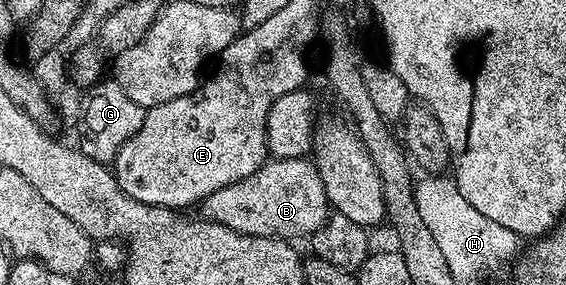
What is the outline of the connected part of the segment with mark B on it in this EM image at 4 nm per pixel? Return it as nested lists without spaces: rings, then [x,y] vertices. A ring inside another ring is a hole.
[[[288,158],[287,160],[271,159],[263,163],[261,168],[248,178],[240,182],[232,182],[204,198],[200,205],[201,215],[207,220],[216,222],[220,226],[228,226],[228,230],[236,230],[242,234],[253,236],[276,236],[280,240],[293,241],[293,236],[309,238],[314,235],[320,226],[324,226],[332,209],[328,198],[324,194],[324,182],[318,173],[318,167],[314,165],[313,159]]]

